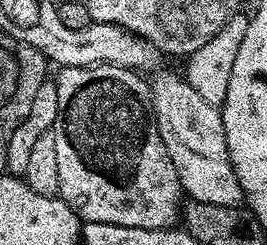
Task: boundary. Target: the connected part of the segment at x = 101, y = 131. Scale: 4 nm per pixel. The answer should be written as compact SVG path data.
M92 64L89 68L61 67L59 72L60 77L55 77L54 80L58 90L58 118L54 118L51 134L58 153L60 199L70 205L81 221L84 222L106 222L114 226L130 226L131 228L166 228L175 225L178 220L178 213L182 208L180 175L176 172L174 162L162 142L160 131L156 125L156 117L152 115L152 93L149 81L143 80L139 71L131 68L119 68L113 64Z

